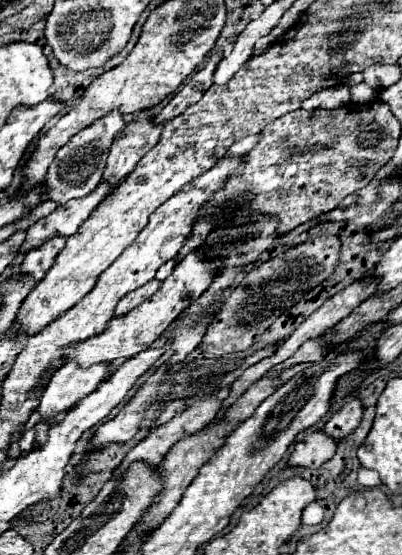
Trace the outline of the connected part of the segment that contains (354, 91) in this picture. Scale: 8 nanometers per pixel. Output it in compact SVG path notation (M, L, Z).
M364 82L352 86L350 94L352 94L352 102L354 104L366 104L366 102L370 102L374 98L374 90L370 86L366 86Z

